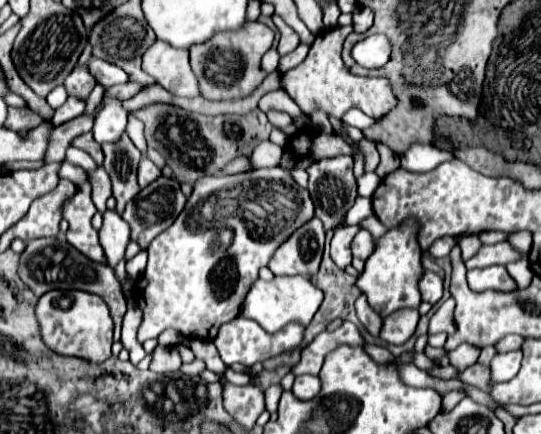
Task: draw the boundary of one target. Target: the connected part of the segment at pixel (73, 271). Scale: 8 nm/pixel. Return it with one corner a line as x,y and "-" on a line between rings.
37,238
37,240
29,240
25,250
21,252
17,272
19,272
19,278
25,282
25,286
29,286
31,292
37,296
43,296
49,290
83,290
83,292
101,296
113,316
113,339
120,340
121,322
125,316
125,298
121,292
121,284
117,282
109,266
103,266
101,270
99,264
89,262
89,258
85,258
79,250
69,246
65,238

